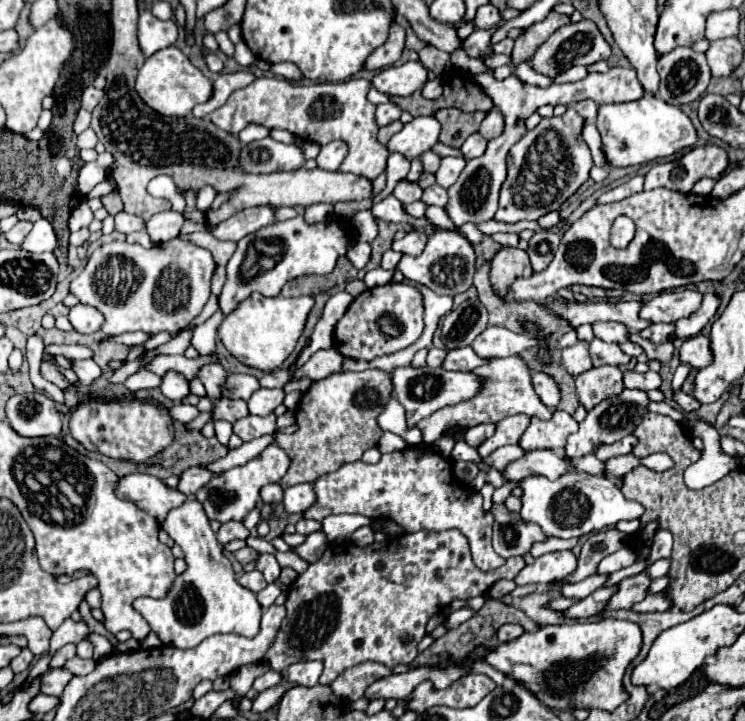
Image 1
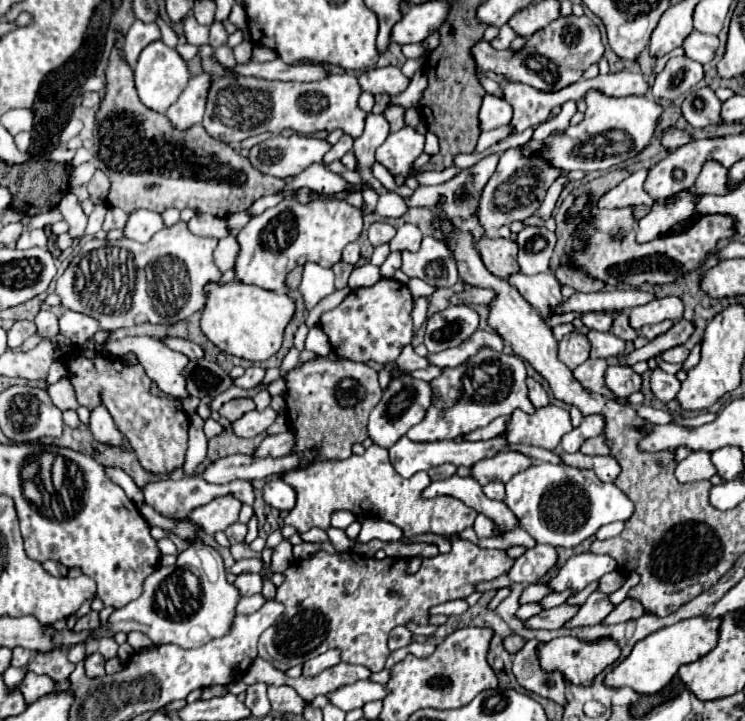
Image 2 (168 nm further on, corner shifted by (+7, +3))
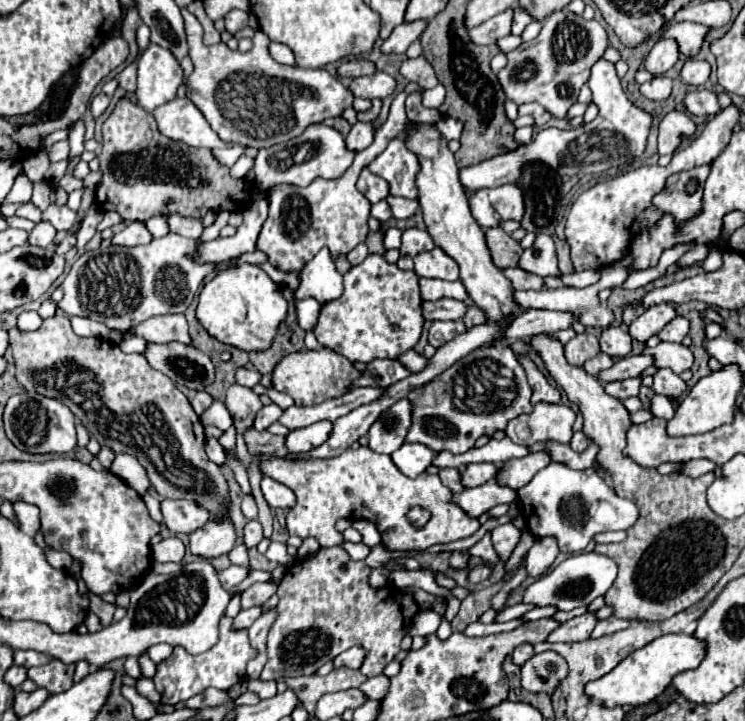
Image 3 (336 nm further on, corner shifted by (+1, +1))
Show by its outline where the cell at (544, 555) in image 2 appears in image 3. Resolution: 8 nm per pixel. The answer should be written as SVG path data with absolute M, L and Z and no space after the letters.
M535 538L535 544L531 546L525 560L527 576L533 578L543 576L549 570L549 566L555 562L557 554L559 554L559 546L555 538Z

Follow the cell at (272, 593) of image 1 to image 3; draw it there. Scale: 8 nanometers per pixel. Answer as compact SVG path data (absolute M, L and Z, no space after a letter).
M253 606L253 608L249 608L249 610L241 610L241 612L235 616L235 620L233 620L233 628L235 628L235 630L249 628L249 626L261 616L261 612L263 612L261 606Z

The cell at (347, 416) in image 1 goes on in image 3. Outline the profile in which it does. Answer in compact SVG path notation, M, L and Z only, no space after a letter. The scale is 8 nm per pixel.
M301 350L283 358L273 370L273 388L289 394L297 406L313 406L347 394L353 386L353 380L357 380L359 376L361 372L347 358L335 354L333 350Z

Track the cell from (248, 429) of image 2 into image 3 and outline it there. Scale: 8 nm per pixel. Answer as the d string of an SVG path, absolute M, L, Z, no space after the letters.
M277 404L263 406L263 408L257 412L257 416L255 416L253 428L255 428L257 432L261 432L261 430L267 430L267 428L269 428L273 422L277 422L277 420L281 418L281 414L283 414L283 410L281 410Z

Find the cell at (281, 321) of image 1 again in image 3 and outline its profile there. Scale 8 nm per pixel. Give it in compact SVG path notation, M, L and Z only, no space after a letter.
M243 264L233 270L219 270L203 286L197 318L215 340L245 352L263 352L271 348L281 322L287 318L287 300L281 288L259 266Z

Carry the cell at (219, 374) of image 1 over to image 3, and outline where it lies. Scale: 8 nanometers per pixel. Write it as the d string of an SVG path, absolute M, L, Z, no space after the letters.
M167 314L153 316L133 328L135 336L143 336L147 342L163 344L163 342L181 342L191 346L191 338L187 332L187 320L183 314Z

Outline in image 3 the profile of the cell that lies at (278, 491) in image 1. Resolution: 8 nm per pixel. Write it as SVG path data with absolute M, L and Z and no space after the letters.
M169 498L161 502L161 512L163 512L167 528L175 534L195 532L211 516L207 508L203 508L201 504L193 500L169 500Z

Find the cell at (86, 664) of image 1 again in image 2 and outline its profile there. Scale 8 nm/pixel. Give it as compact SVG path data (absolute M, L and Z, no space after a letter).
M53 650L49 654L35 654L27 664L27 670L35 674L47 674L53 682L61 684L75 670L75 664L67 660L67 654L63 650Z

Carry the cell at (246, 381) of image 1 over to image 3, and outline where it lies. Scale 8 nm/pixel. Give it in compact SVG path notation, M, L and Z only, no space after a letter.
M181 342L149 344L147 362L169 376L175 384L191 390L205 390L215 380L215 366L207 354Z

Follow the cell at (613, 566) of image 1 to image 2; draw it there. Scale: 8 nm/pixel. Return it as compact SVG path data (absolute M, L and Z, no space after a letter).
M583 552L571 556L547 582L551 592L563 592L573 590L573 594L579 594L587 584L597 582L603 574L617 570L617 562L611 556L605 554L593 554Z

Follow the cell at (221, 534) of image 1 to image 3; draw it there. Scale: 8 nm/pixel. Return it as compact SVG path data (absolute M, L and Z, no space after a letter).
M259 520L247 522L247 526L245 526L245 530L243 530L243 542L245 542L245 546L247 546L247 548L253 548L253 546L257 546L261 540L263 540L263 532L261 532Z

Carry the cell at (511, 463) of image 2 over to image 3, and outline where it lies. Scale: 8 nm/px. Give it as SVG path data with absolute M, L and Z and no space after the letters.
M489 462L469 464L467 470L461 474L465 488L481 486L481 484L485 484L485 482L497 478L497 476L499 476L499 466L497 466L497 464L489 464Z

